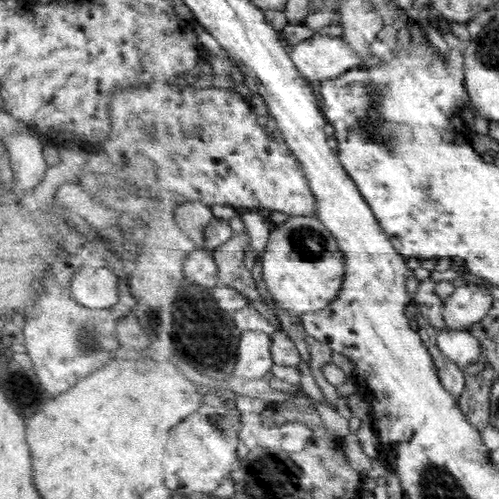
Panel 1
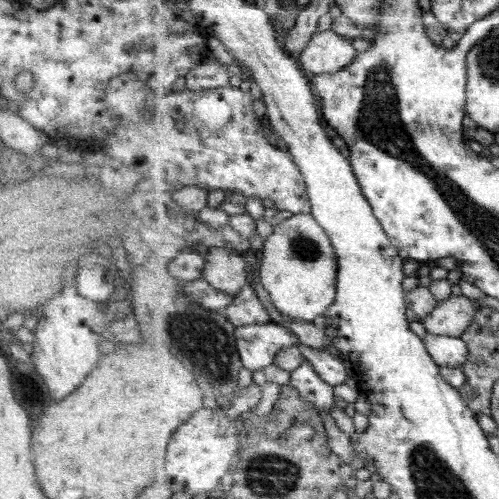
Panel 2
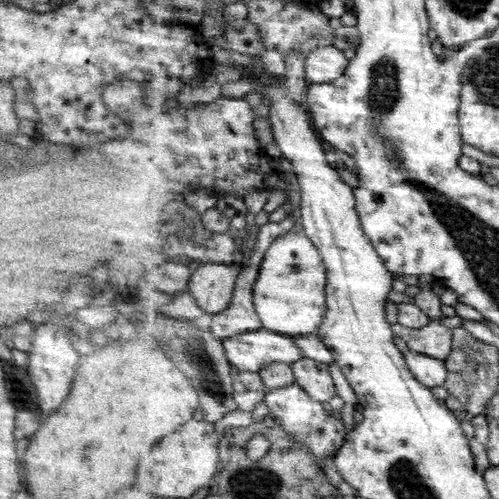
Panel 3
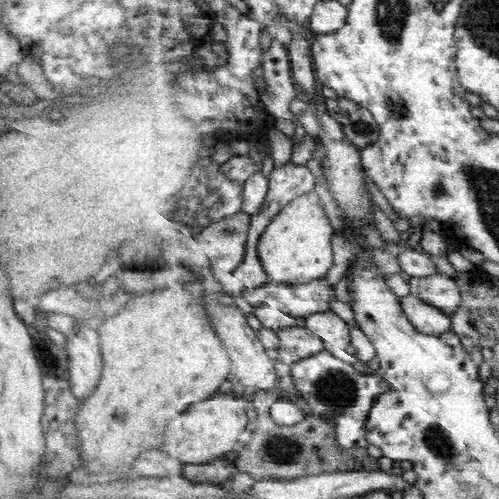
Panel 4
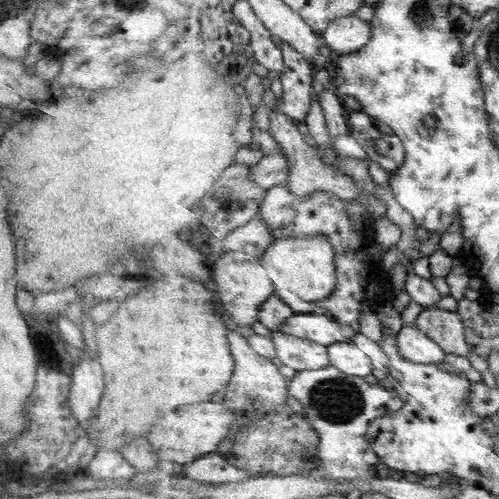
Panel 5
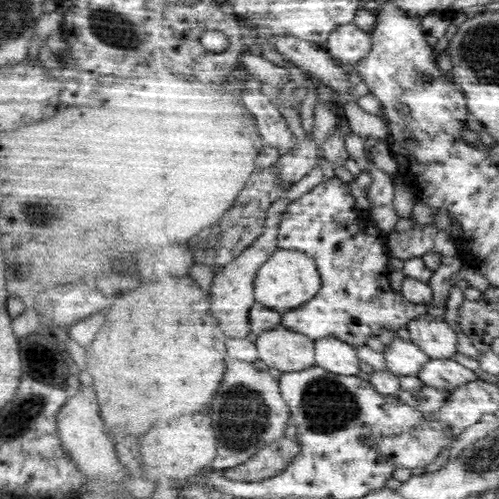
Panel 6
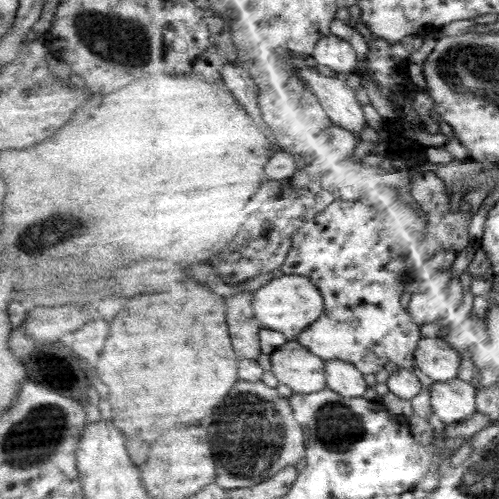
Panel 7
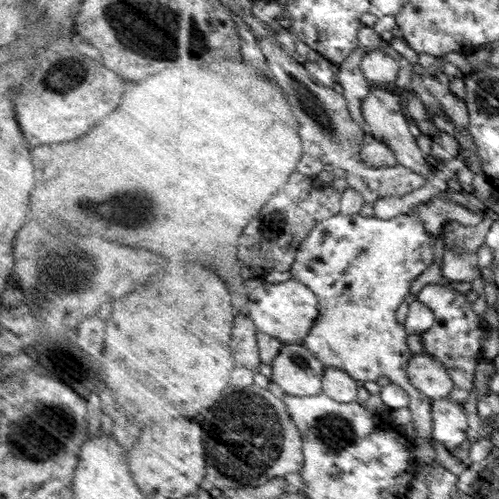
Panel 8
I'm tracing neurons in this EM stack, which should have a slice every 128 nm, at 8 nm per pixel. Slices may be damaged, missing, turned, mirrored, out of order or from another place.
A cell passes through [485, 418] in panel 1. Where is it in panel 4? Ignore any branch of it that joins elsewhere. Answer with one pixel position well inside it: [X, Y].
[482, 320]

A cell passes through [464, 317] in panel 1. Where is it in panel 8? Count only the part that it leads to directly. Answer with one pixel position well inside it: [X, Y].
[429, 375]

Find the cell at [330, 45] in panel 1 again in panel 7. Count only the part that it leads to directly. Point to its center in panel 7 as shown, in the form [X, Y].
[338, 54]

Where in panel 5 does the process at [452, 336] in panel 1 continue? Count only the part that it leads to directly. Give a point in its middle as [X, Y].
[416, 345]

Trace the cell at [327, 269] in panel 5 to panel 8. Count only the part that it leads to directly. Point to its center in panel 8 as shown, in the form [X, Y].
[288, 311]

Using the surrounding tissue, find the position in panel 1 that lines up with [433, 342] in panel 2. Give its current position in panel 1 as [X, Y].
[437, 340]

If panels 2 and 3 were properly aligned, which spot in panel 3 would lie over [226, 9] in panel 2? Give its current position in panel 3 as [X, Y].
[225, 18]

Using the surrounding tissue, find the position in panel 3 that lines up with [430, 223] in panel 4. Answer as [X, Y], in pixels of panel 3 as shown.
[423, 278]

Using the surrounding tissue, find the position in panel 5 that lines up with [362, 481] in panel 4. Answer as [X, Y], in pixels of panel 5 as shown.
[360, 484]

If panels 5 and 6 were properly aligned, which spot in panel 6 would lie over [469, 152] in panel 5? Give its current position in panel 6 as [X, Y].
[453, 150]

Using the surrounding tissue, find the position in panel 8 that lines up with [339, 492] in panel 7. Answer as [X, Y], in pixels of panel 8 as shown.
[331, 497]

